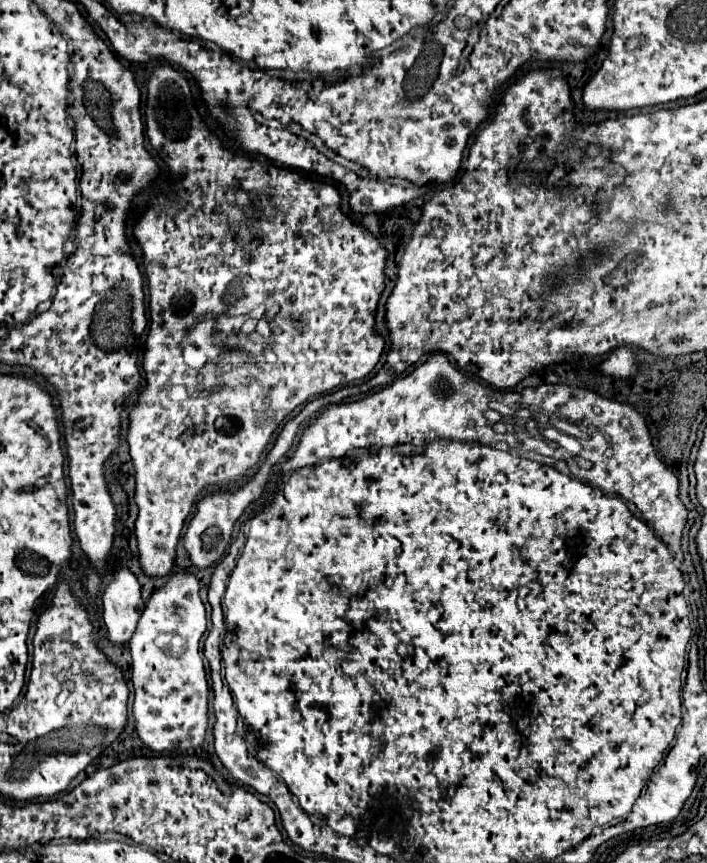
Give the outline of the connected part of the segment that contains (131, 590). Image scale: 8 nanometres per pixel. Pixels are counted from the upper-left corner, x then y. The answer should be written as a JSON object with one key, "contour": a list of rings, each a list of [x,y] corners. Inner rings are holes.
{"contour":[[[121,566],[115,570],[113,580],[103,592],[103,620],[109,630],[109,638],[113,644],[125,644],[135,634],[135,622],[139,614],[143,614],[143,598],[141,584],[137,576]]]}

